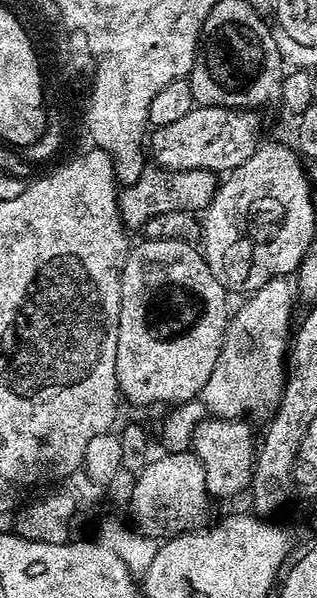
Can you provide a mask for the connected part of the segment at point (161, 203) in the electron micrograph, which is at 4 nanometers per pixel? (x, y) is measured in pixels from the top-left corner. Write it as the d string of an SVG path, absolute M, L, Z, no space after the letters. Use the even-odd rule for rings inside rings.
M144 167L141 178L137 178L137 182L126 185L118 193L119 217L123 219L124 225L128 229L142 229L155 215L166 214L169 211L198 213L200 210L206 209L211 202L211 197L215 195L216 173L201 168L171 172L165 167L152 167Z

